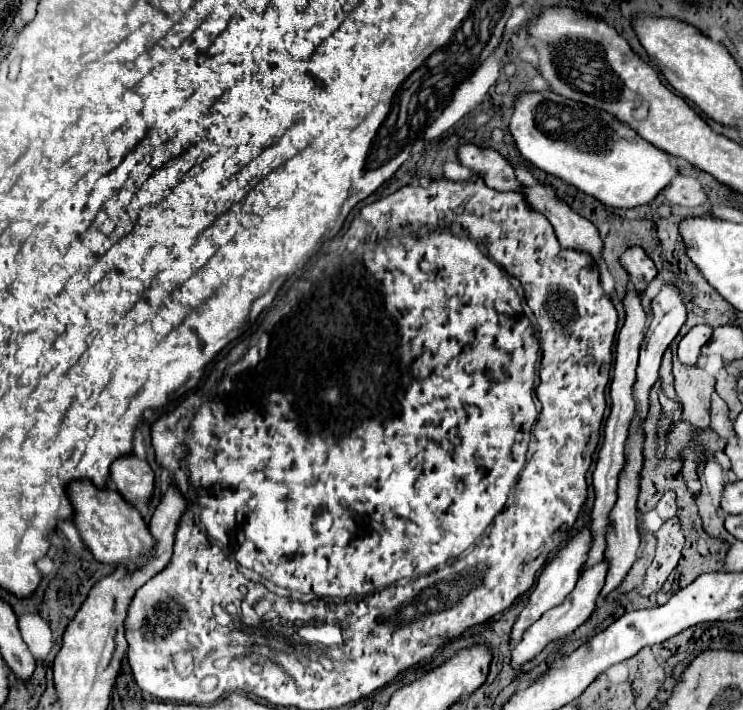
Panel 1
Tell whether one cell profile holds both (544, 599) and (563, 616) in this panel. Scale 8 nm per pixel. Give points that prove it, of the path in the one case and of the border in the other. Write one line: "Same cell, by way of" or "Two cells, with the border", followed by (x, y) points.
Two cells, with the border (532, 625), (544, 613), (561, 605), (562, 601), (565, 601), (571, 590), (574, 589)

